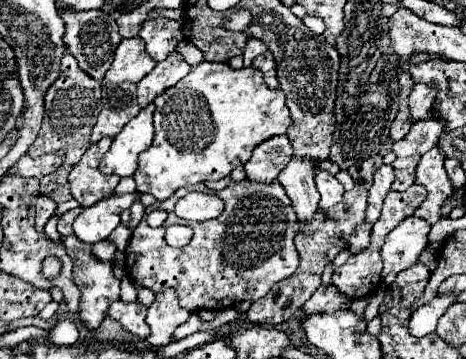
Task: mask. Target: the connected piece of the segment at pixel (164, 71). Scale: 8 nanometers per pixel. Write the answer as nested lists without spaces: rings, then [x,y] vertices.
[[[172,52],[166,60],[156,64],[156,68],[138,82],[138,104],[142,108],[152,104],[158,94],[172,88],[178,80],[182,80],[188,74],[188,70],[190,66],[184,62],[184,58]]]

